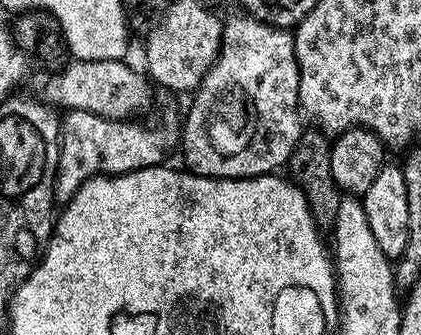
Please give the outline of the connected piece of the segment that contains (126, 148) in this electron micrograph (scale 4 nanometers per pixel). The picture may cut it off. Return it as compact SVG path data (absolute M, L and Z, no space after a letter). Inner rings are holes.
M90 112L64 113L61 120L61 149L57 159L55 196L58 201L68 202L79 186L93 176L121 176L125 172L138 172L155 168L162 163L169 143L174 143L179 128L179 116L165 112L161 116L161 128L148 128L145 122L108 120Z

